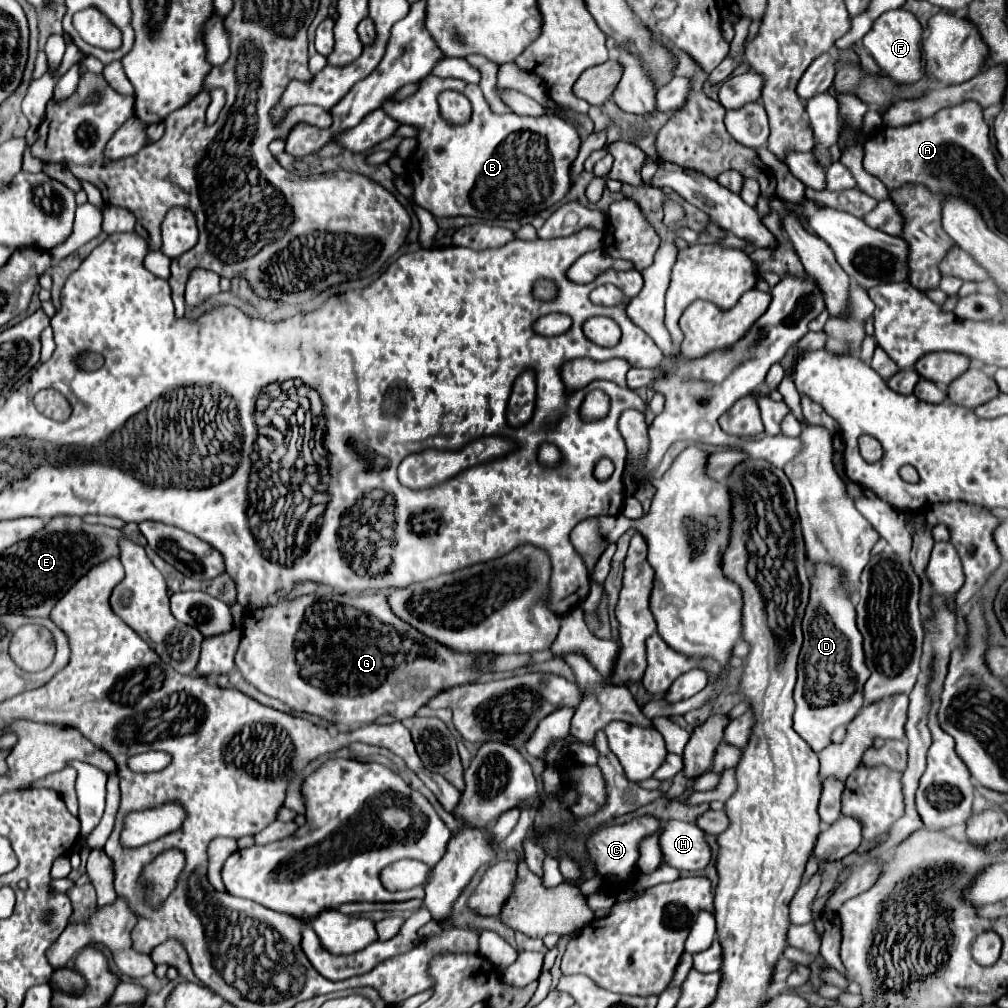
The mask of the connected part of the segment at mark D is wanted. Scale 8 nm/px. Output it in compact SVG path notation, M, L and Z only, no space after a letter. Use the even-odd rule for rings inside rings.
M827 564L815 566L811 574L811 598L803 618L805 642L799 654L799 678L795 686L795 732L815 750L821 752L833 740L835 728L849 724L863 708L863 684L869 668L863 656L863 638L855 626L855 606L845 594L837 592L839 570Z

